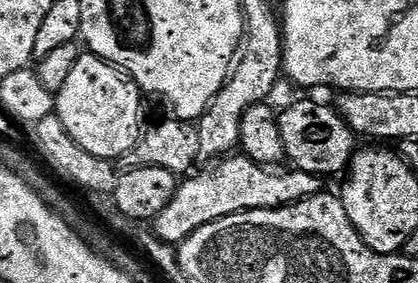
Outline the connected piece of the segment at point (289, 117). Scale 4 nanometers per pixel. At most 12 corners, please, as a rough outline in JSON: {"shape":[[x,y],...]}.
{"shape":[[334,106],[278,112],[296,171],[346,172],[357,136]]}

